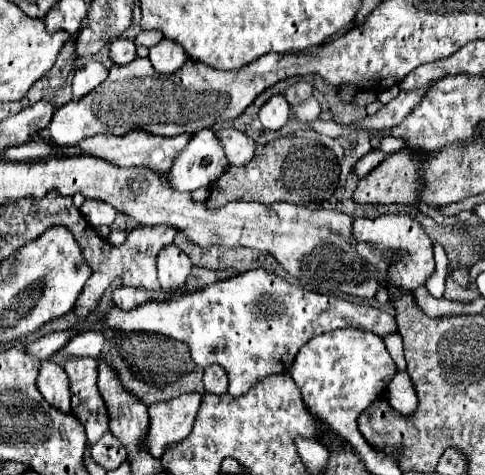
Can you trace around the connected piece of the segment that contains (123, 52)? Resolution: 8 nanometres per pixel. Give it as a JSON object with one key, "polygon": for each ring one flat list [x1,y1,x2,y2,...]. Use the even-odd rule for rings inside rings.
{"polygon":[[125,38,115,40,115,42,111,44,109,58,111,58,115,64,127,64,127,62,133,62,133,60,137,58,135,42,133,42,133,40,125,40]]}

